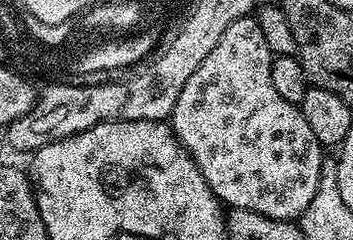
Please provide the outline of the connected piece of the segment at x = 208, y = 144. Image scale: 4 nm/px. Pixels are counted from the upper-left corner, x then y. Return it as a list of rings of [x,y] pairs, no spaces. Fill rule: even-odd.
[[[248,16],[233,20],[229,28],[225,28],[225,33],[221,35],[221,40],[217,40],[217,48],[201,60],[201,68],[189,76],[189,84],[181,88],[181,96],[177,96],[177,104],[173,108],[169,125],[178,136],[179,142],[191,154],[191,158],[201,168],[201,176],[209,184],[209,188],[223,203],[224,207],[234,208],[237,210],[252,210],[261,216],[269,216],[273,220],[289,222],[298,220],[309,208],[310,201],[317,193],[318,182],[322,178],[322,168],[325,159],[325,147],[319,143],[317,136],[313,136],[313,128],[309,128],[309,120],[305,120],[302,109],[296,103],[284,100],[279,93],[273,88],[273,72],[271,71],[272,52],[265,44],[265,32],[261,28],[258,17]]]

